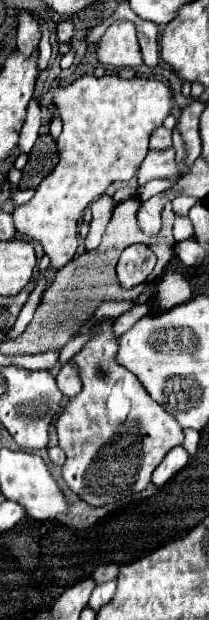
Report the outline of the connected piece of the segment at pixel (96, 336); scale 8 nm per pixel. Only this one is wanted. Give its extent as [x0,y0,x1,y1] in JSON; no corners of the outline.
[56,319,184,507]

